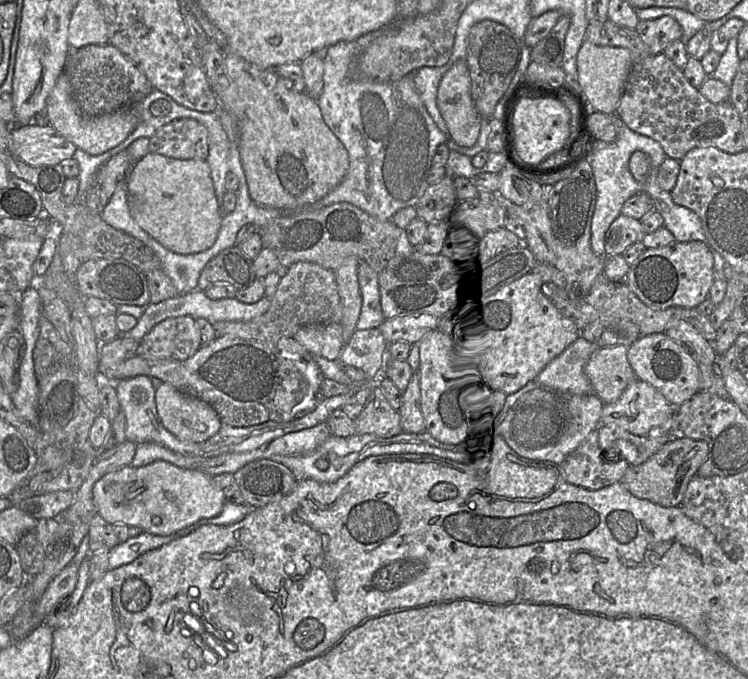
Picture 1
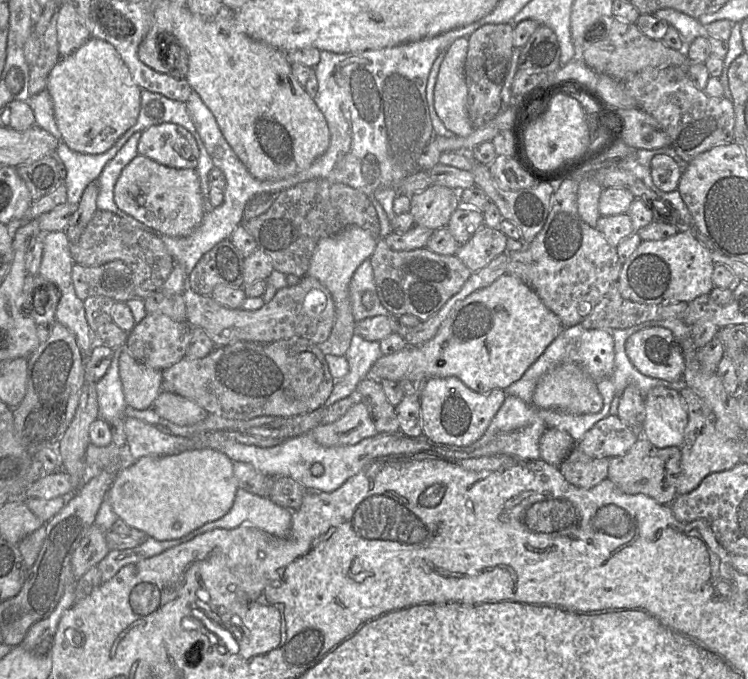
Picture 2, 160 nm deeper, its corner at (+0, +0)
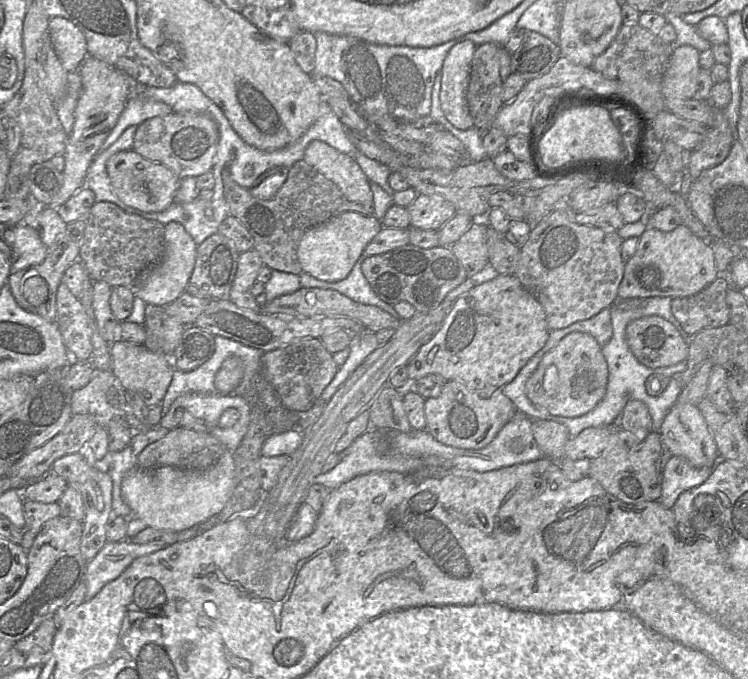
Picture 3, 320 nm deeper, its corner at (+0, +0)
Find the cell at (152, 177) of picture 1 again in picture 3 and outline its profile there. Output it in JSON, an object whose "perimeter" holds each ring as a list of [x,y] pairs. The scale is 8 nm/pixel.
{"perimeter":[[[132,149],[112,155],[106,162],[106,171],[117,198],[143,212],[161,212],[170,207],[181,179],[166,166],[145,159]]]}

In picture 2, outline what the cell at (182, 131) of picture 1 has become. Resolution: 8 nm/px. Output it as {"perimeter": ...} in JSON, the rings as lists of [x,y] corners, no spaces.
{"perimeter":[[[175,123],[152,125],[141,132],[138,154],[177,169],[196,169],[200,150],[194,136]]]}

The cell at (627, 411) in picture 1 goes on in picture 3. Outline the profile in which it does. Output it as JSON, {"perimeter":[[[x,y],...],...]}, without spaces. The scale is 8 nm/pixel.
{"perimeter":[[[676,402],[666,413],[658,433],[672,456],[681,456],[694,467],[713,468],[719,460],[716,444],[697,405]]]}

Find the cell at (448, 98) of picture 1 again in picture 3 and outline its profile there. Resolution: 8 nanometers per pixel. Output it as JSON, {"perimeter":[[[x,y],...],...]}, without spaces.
{"perimeter":[[[471,40],[456,43],[447,52],[440,69],[440,106],[446,119],[460,130],[474,127],[467,91],[476,46]]]}

